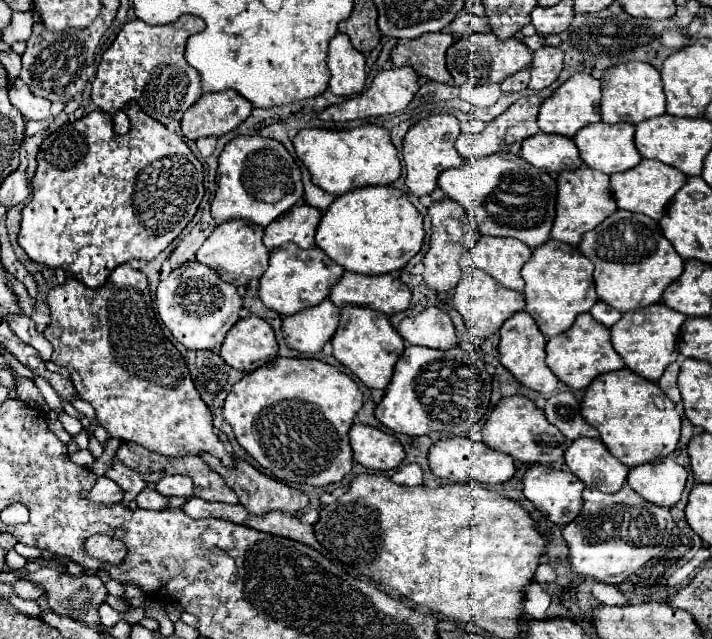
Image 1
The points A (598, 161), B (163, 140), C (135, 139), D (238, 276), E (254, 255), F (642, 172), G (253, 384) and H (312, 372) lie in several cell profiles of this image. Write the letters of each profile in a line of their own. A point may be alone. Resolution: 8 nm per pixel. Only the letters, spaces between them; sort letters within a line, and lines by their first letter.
A
B C
D E
F
G H

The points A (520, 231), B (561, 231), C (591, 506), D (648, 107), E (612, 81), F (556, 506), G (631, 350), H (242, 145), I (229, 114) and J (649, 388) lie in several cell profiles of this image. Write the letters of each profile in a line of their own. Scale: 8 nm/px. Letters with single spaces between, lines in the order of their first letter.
A
B
C
D E
F
G
H
I
J

